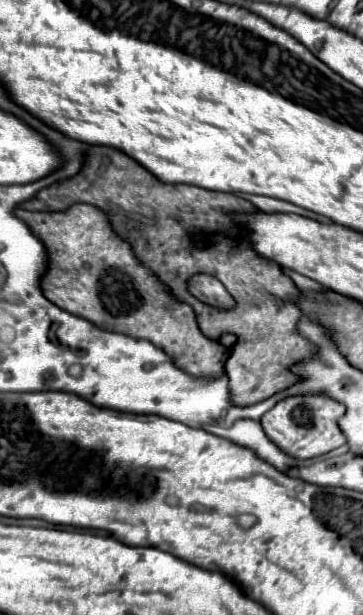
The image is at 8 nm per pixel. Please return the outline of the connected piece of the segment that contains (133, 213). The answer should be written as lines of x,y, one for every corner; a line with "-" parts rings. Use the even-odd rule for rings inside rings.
93,146
85,152
85,162
77,176
39,190
33,200
19,206
25,210
57,212
85,200
89,204
97,204
97,200
115,204
111,210
105,210
115,230
129,242
141,264
167,284
173,298
193,306
201,330
209,338
221,338
225,332
237,334
239,340
231,346
225,364
233,406
257,404
297,380
297,376
289,372
289,366
315,352
315,348
295,330
299,310
291,304
291,298
297,296
299,290
275,262
259,258
259,254
247,246
243,232
227,214
255,212
257,208
251,202
199,186
163,184
143,166
127,158
127,154
-
197,272
219,278
237,306
233,310
217,310
195,300
187,292
187,280

